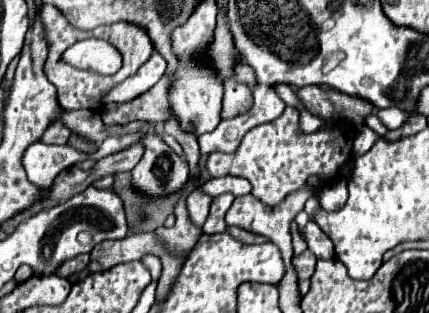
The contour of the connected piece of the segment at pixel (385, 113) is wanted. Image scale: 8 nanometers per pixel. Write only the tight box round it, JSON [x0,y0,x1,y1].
[379,107,409,129]

